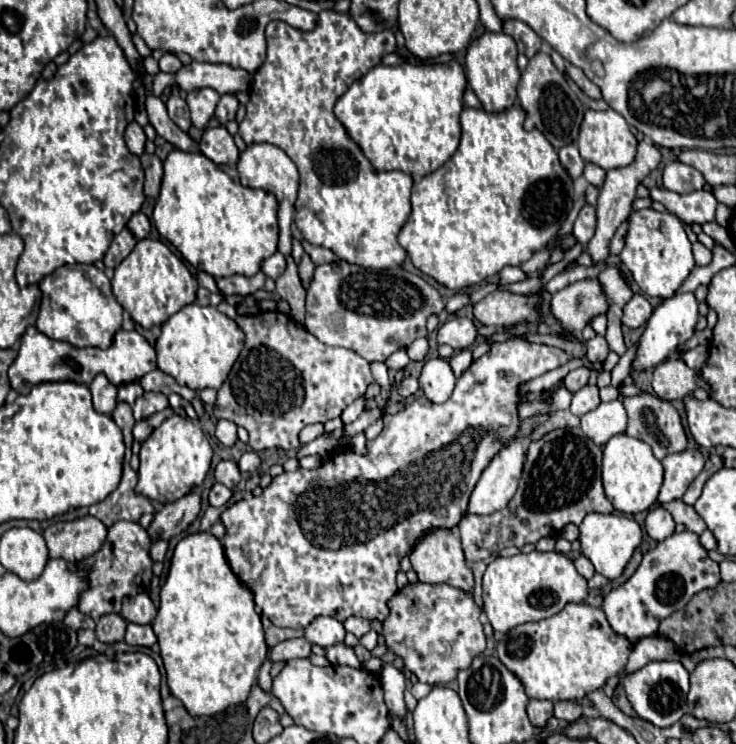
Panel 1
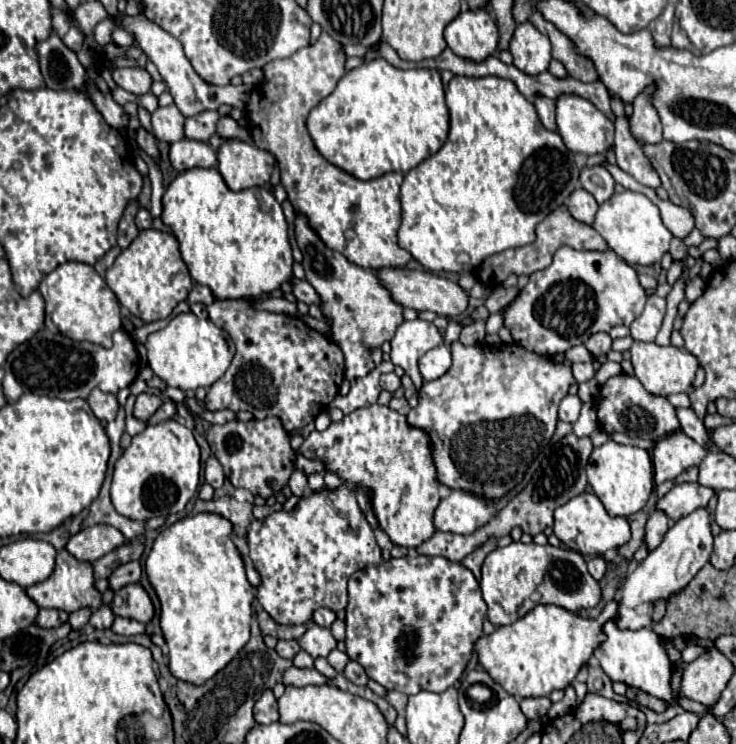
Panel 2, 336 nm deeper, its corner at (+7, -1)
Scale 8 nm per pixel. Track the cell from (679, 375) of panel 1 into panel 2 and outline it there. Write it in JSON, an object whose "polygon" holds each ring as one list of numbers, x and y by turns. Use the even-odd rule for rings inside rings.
{"polygon":[[633,342,629,352,631,352,631,364,635,370,635,376,645,386,647,392,657,394,657,396,669,396,669,394,677,394,677,392,687,392,691,388,699,362,687,350,681,350,675,346,661,348,657,344]]}

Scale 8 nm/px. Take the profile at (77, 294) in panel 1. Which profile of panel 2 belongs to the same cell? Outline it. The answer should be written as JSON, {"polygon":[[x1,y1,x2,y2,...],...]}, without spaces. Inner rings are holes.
{"polygon":[[65,262,57,266,41,280,39,292,45,298,45,324,53,324,61,334,69,336,71,340,87,340,109,348,113,332,123,328,117,298,107,288,105,280,89,264]]}

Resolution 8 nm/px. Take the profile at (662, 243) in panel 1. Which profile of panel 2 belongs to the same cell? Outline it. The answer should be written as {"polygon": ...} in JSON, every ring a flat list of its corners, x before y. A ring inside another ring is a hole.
{"polygon":[[631,190,613,194,607,202,603,202,595,216,593,228,607,240,609,248,631,266,651,266,659,262,663,254,669,252,669,242,673,238,673,234,661,222,659,208,645,194]]}

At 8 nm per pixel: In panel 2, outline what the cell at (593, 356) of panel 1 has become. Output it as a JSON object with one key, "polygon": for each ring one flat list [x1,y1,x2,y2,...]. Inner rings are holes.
{"polygon":[[599,332,599,334,593,334,589,340,587,340,587,350,595,356,595,358,601,358,605,356,609,350,611,350,611,338,609,334,605,332]]}

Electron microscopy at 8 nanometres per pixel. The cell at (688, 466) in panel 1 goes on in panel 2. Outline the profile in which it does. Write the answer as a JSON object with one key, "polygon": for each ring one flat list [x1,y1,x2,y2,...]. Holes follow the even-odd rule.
{"polygon":[[677,430,663,440,657,442,653,450,653,468,655,468,655,484,663,484,665,480,675,480,683,470,691,466,699,466,707,456,707,450,689,438,685,432]]}

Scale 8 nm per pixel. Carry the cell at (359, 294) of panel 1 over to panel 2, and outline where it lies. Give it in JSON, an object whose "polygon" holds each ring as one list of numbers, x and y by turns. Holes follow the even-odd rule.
{"polygon":[[303,216,295,218,295,236,303,252,301,264,305,268,305,280,317,290,321,312,331,320,333,342,337,342,345,354,345,378,363,378,375,368,371,352,381,348,385,340,391,340,397,326,403,322,403,306,393,302,393,296,381,286,375,272,355,266,343,254,329,250]]}

